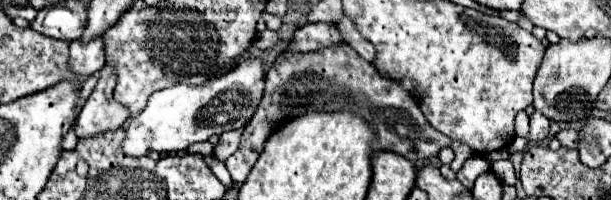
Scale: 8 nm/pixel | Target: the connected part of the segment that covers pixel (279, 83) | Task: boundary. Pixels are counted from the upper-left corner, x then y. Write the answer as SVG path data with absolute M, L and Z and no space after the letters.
M339 44L339 46L331 46L325 50L315 50L315 52L281 52L277 62L271 66L271 70L267 72L267 80L265 80L265 94L263 94L263 102L257 108L253 120L249 122L249 126L243 130L241 136L241 144L237 148L237 152L233 156L227 158L225 166L233 178L235 184L243 184L251 172L251 168L255 166L259 154L263 152L263 146L267 142L267 138L271 136L271 132L277 128L277 124L285 124L293 118L299 118L303 114L307 114L309 110L313 112L353 112L359 114L369 128L375 132L373 138L373 150L389 150L389 152L397 152L401 156L405 156L407 160L411 160L413 164L423 164L427 160L431 160L433 156L439 154L441 148L449 146L449 138L445 138L445 134L437 132L423 116L417 100L397 82L393 80L385 80L377 74L377 68L367 62L365 58L361 58L349 44Z

